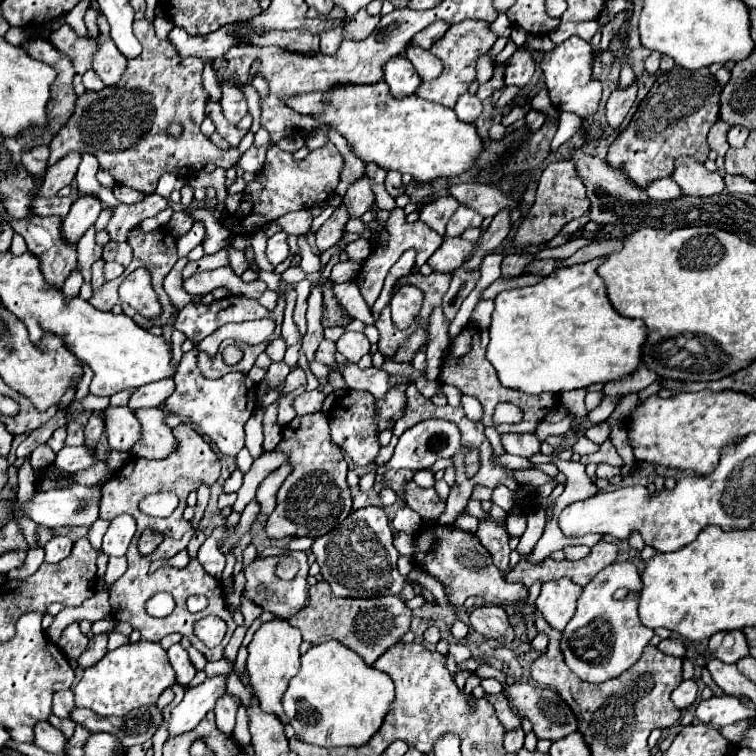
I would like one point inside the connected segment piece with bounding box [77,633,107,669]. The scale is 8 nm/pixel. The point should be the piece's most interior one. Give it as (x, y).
(97, 648)

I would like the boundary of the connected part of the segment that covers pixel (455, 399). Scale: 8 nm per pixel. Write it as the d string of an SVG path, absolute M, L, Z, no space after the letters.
M445 384L442 386L442 392L446 395L449 405L453 407L460 406L460 400L463 394L456 387Z

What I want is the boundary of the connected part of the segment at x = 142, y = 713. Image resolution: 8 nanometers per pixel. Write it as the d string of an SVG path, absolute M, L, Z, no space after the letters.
M143 705L125 717L99 717L93 711L77 707L73 709L71 719L87 727L91 733L111 733L123 743L123 747L131 747L141 745L155 735L159 727L159 711L157 705Z

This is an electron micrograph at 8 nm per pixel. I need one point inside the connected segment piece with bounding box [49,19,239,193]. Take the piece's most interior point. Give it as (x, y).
(125, 127)

